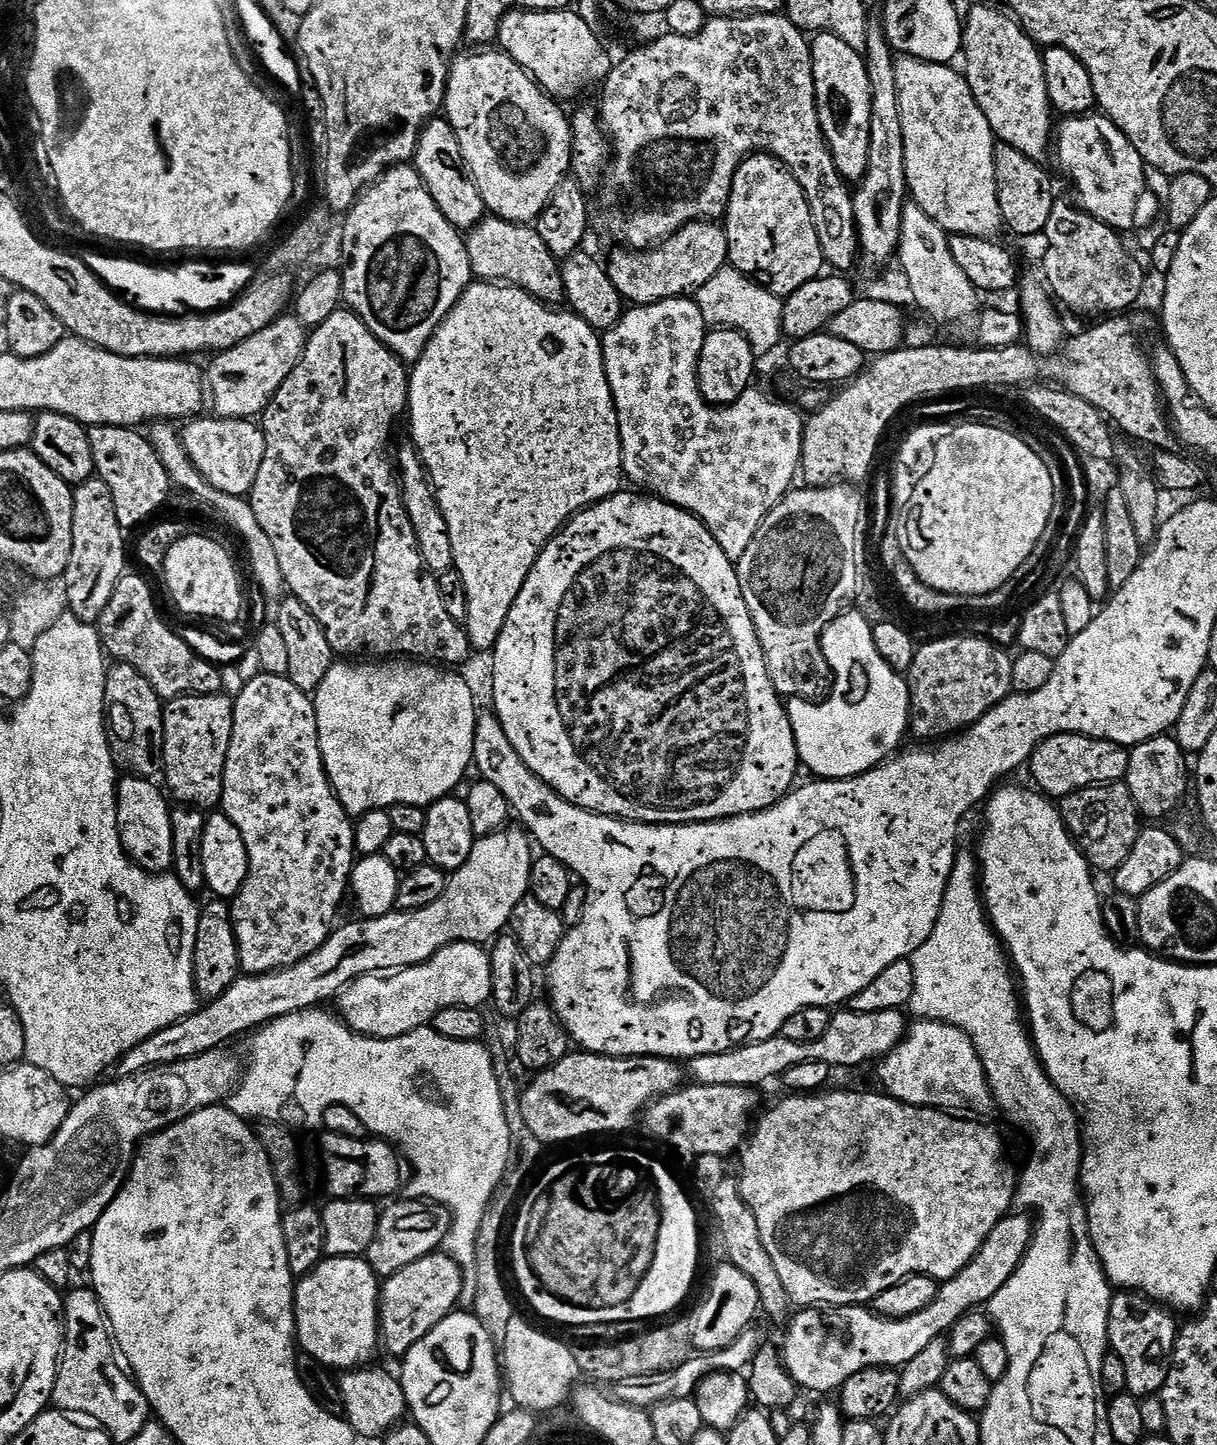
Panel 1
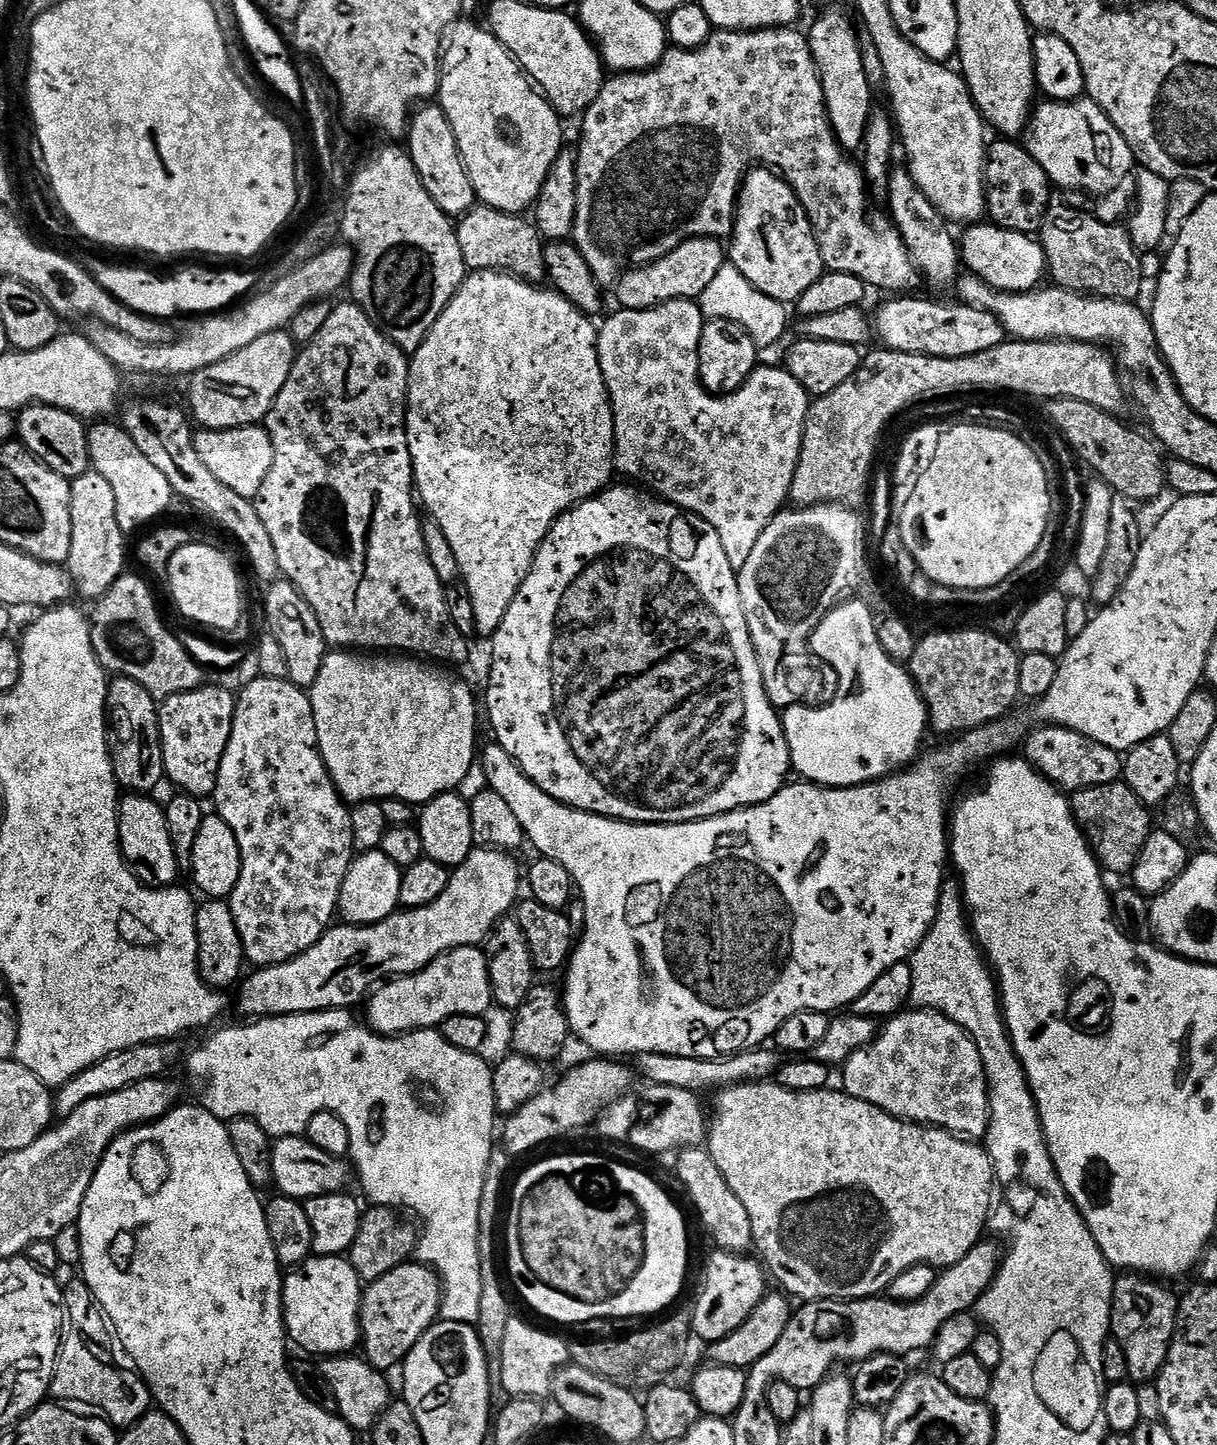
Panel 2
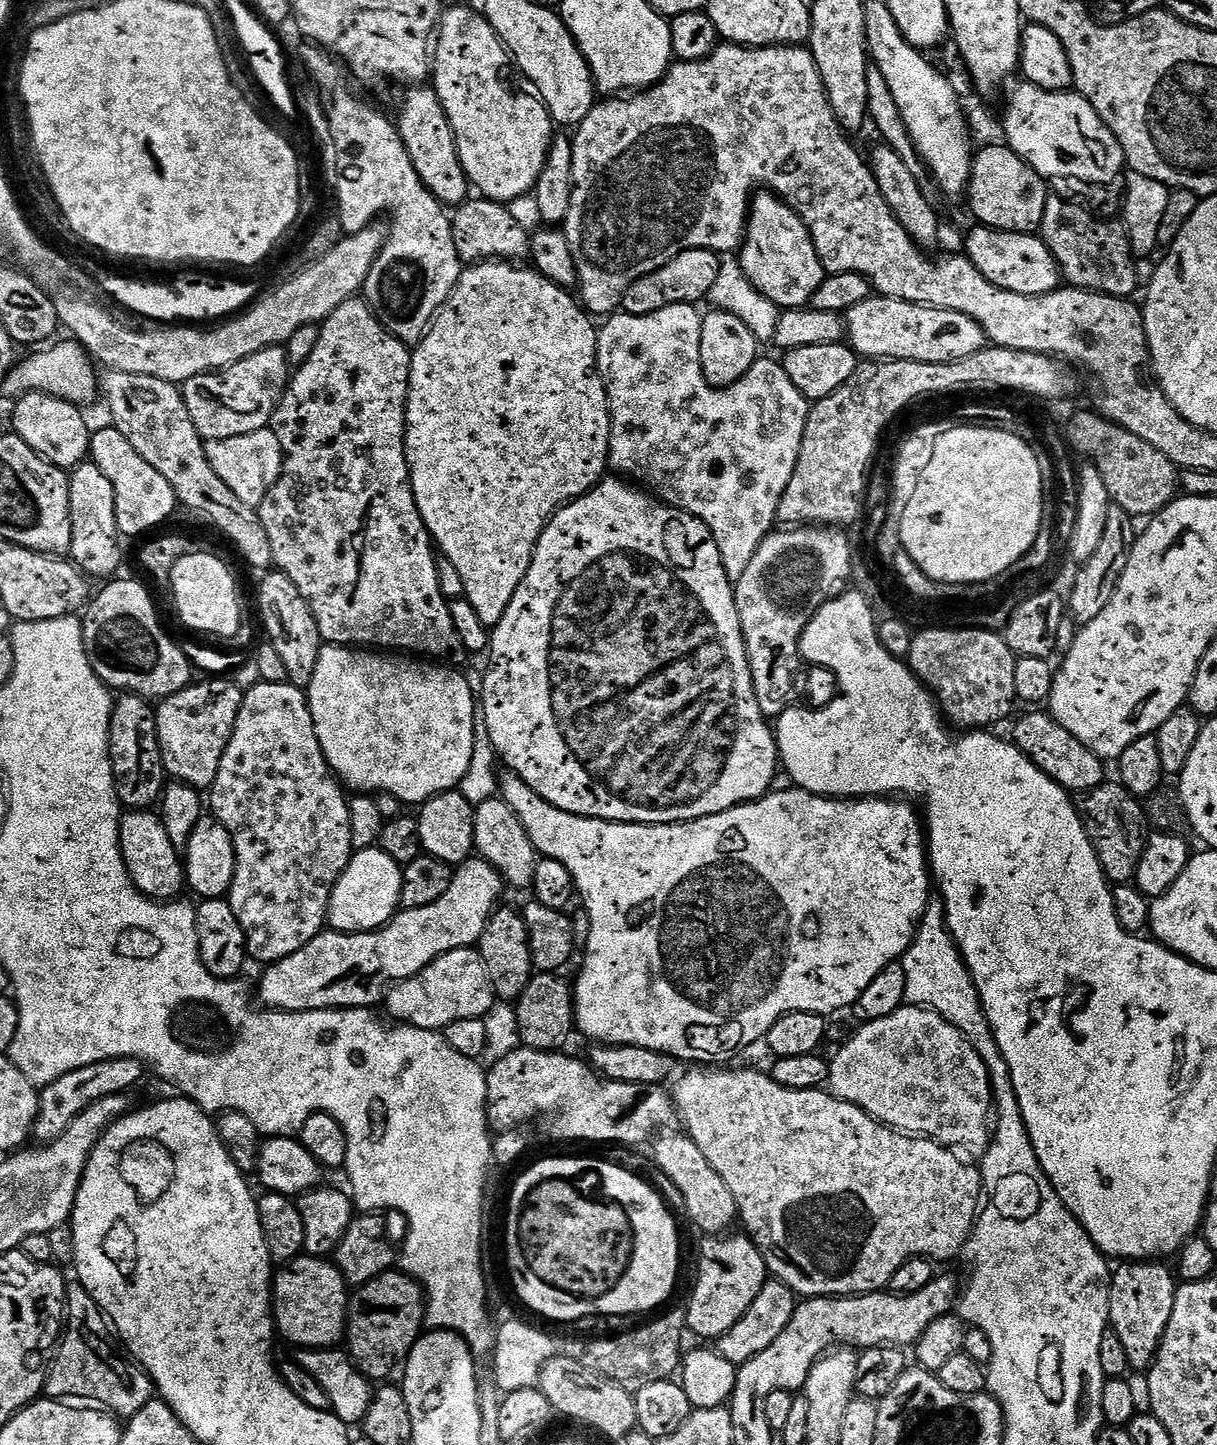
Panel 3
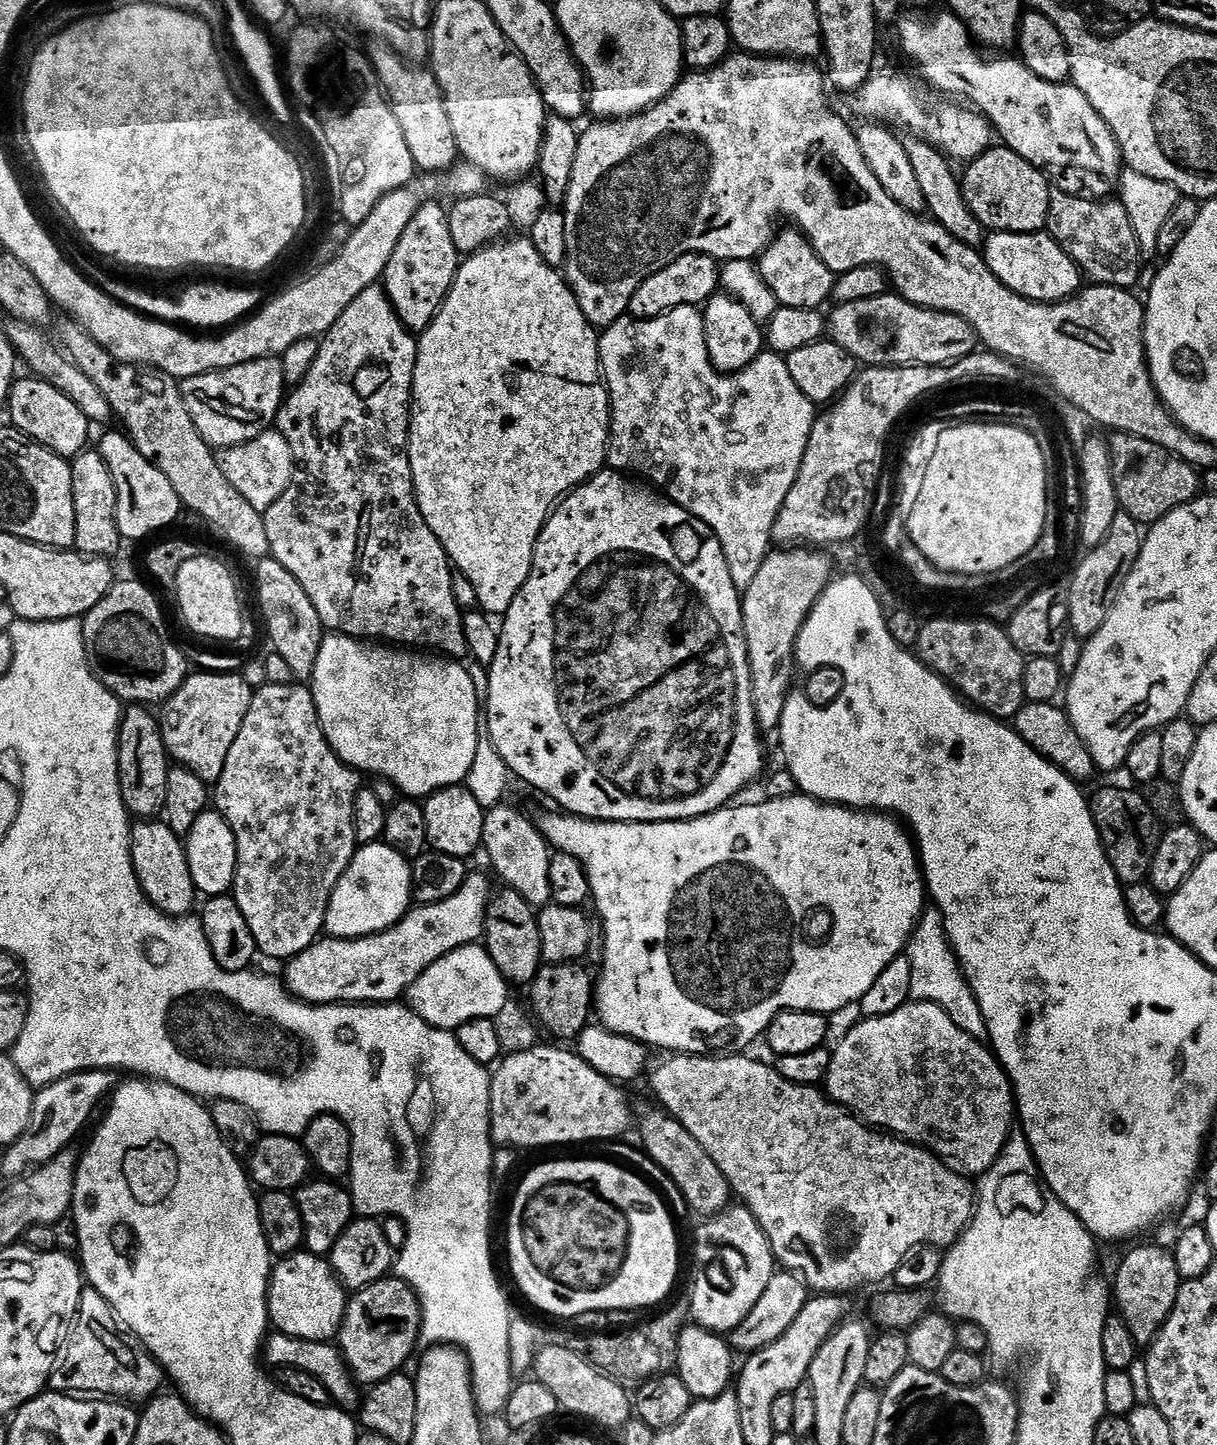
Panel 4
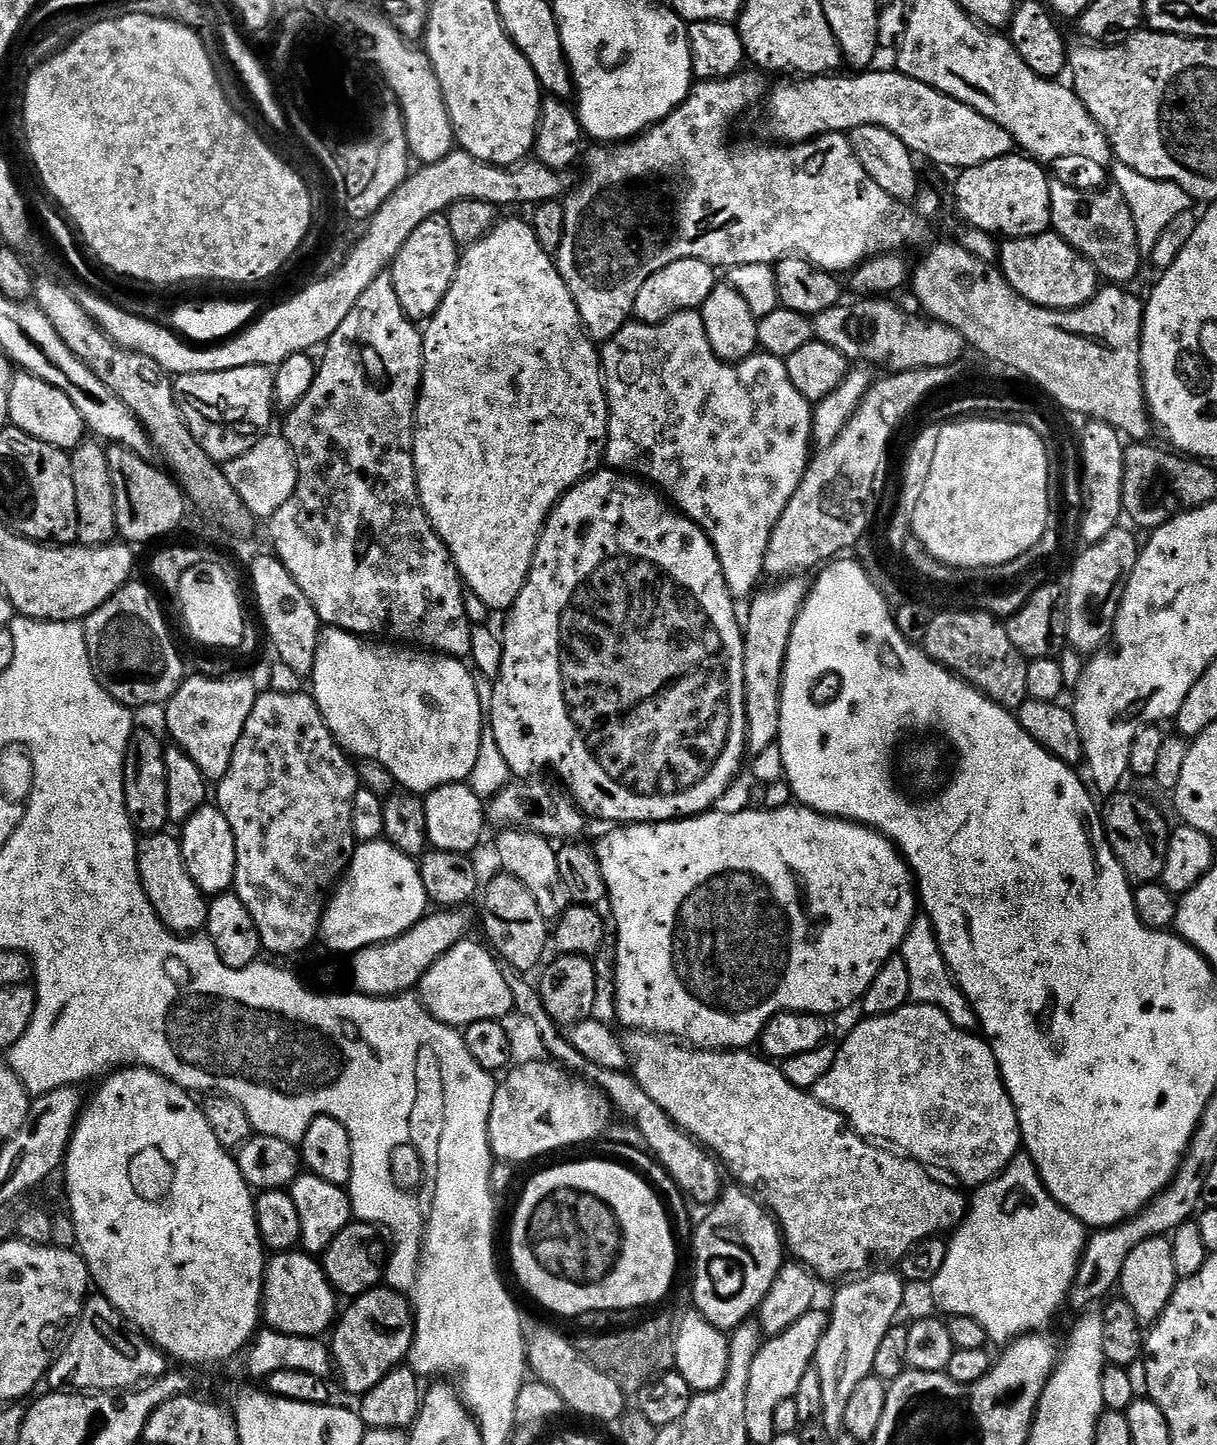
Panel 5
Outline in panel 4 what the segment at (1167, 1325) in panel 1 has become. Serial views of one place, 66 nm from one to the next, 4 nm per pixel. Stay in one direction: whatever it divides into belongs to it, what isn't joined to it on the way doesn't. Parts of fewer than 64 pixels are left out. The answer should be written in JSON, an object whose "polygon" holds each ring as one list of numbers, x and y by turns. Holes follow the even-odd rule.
{"polygon":[[1140,1244,1132,1248,1120,1260,1116,1268,1116,1288,1114,1284,1114,1304,1118,1314,1130,1326,1130,1334,1134,1334,1134,1342,1138,1346,1151,1346,1160,1333,1160,1327,1166,1322,1168,1315,1174,1310,1174,1302,1180,1293,1182,1279,1178,1270,1178,1262,1167,1248,1159,1248,1156,1244]]}

